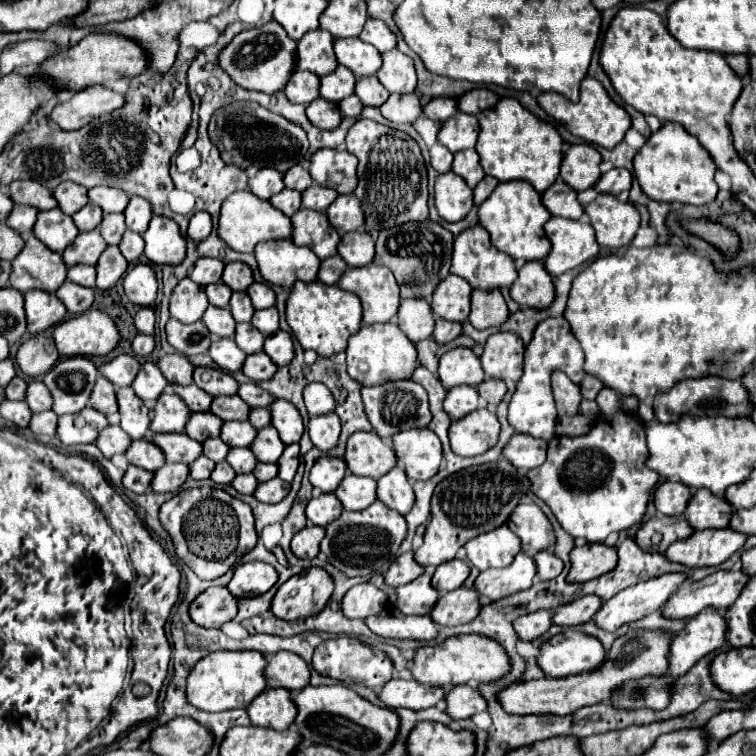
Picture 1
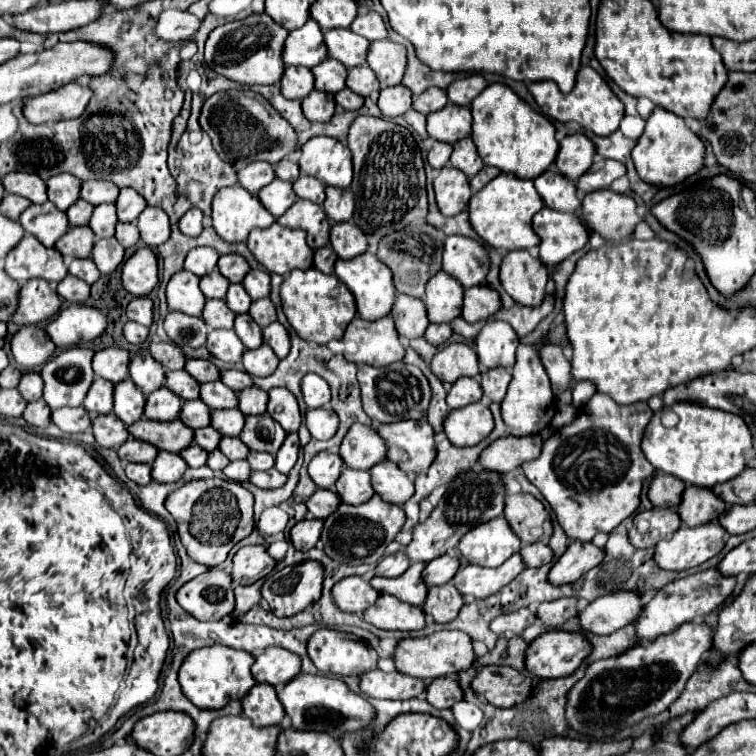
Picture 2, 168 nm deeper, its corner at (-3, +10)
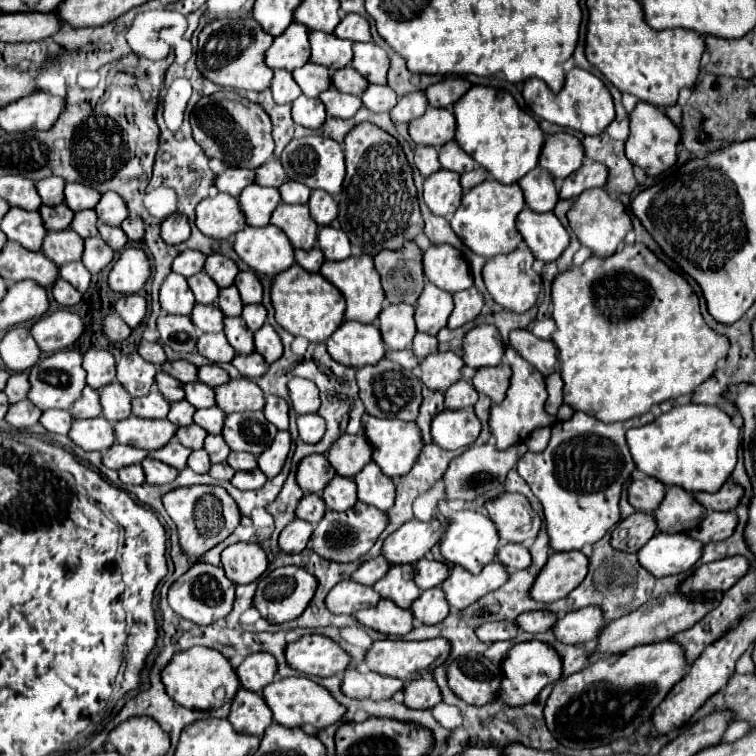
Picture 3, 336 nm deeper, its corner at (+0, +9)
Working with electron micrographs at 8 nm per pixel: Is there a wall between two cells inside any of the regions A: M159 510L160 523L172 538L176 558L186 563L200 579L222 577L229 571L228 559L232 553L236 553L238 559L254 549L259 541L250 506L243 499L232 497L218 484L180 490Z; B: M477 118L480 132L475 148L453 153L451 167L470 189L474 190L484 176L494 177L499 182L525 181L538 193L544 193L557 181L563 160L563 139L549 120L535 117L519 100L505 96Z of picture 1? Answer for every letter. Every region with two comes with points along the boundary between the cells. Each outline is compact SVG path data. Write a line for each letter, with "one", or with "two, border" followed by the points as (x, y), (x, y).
A: one
B: two, border (475, 148), (474, 150), (479, 157), (479, 165), (485, 175)

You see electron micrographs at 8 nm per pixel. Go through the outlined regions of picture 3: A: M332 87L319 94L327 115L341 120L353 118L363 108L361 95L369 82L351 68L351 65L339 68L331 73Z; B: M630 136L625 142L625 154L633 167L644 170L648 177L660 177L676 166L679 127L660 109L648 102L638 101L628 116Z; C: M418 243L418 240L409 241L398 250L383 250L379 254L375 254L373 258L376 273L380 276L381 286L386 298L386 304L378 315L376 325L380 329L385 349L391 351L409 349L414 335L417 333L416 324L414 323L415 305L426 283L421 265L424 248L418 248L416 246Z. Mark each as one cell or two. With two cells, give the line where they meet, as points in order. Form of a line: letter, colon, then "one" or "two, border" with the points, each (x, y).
A: two, border (332, 87), (340, 92), (360, 97)
B: one
C: two, border (386, 303), (407, 303), (414, 307)

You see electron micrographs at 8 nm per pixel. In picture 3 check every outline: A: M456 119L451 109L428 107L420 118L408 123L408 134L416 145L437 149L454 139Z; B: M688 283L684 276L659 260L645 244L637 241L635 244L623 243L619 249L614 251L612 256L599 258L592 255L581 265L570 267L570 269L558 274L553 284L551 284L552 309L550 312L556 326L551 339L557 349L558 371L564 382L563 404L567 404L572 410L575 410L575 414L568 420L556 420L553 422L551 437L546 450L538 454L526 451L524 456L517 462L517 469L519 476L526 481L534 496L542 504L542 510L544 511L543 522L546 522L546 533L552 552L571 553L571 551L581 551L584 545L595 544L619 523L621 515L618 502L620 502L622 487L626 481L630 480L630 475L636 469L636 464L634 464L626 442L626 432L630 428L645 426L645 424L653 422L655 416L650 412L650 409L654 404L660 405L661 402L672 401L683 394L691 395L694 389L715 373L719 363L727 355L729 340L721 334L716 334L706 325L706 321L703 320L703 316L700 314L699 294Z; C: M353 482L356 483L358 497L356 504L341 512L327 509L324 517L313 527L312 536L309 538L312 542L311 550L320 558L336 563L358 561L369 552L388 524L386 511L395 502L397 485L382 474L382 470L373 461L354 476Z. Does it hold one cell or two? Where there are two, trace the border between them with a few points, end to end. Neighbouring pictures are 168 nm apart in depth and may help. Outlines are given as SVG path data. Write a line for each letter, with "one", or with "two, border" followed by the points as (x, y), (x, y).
A: one
B: two, border (649, 411), (639, 416), (608, 423), (589, 413), (583, 411), (575, 412)
C: two, border (358, 501), (376, 507), (385, 513)

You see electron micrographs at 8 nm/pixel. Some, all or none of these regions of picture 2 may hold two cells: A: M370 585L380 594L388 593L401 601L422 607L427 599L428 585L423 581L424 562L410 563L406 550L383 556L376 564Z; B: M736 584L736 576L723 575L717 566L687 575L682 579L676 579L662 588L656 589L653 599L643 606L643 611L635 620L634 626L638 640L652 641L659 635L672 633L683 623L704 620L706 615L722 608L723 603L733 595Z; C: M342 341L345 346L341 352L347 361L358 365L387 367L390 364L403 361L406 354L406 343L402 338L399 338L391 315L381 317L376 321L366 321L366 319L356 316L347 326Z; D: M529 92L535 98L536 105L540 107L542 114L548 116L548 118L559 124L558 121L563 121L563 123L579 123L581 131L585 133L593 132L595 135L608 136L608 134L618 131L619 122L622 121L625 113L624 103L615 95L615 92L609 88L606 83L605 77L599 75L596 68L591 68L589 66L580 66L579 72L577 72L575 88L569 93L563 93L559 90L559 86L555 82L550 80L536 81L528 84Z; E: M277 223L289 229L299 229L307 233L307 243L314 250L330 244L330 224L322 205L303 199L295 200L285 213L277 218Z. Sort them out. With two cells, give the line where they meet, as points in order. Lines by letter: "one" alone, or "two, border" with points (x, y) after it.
A: two, border (412, 564), (398, 576), (376, 576)
B: one
C: one
D: one
E: one

